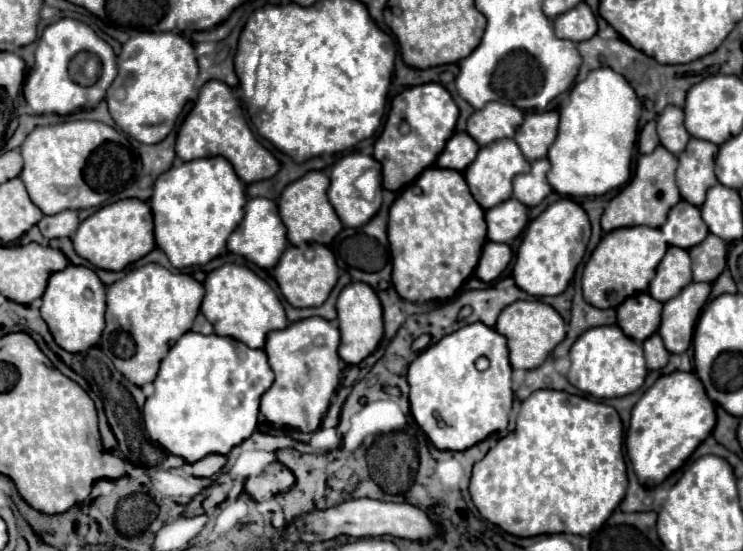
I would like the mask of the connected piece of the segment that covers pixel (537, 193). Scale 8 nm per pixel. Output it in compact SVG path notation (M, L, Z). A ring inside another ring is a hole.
M538 159L532 163L532 169L514 179L514 197L520 199L526 207L536 207L542 199L552 191L546 181L546 173L550 169L548 159Z

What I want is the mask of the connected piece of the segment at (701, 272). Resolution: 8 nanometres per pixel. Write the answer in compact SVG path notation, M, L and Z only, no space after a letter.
M712 233L704 239L704 243L692 247L688 253L692 259L694 281L712 283L726 267L726 243Z

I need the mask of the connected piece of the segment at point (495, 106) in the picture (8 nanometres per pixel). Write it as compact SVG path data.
M498 101L488 103L484 109L474 111L468 119L468 135L486 147L496 139L514 137L516 129L524 121L524 113L514 105L504 105Z

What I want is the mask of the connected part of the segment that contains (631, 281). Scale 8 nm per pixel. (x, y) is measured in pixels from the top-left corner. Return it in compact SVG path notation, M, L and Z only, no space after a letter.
M624 227L606 233L598 243L598 247L594 249L594 253L590 255L588 263L584 265L584 275L582 275L584 299L594 307L614 309L624 299L628 299L628 295L638 295L640 291L646 291L666 249L668 243L660 229Z

